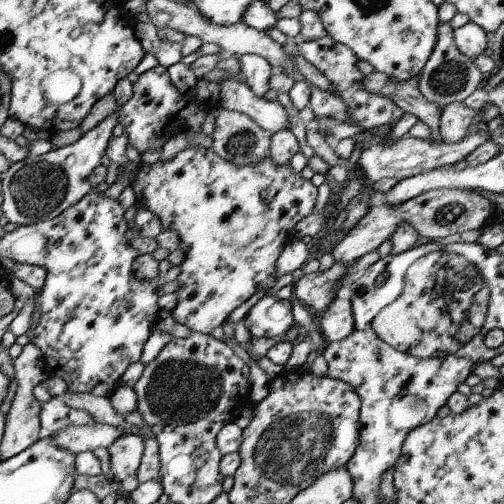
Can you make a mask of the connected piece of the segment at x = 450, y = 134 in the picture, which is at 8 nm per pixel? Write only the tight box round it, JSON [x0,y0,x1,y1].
[440,101,476,143]

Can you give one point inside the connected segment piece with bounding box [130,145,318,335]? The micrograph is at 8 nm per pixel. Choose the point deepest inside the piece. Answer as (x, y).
(232, 221)

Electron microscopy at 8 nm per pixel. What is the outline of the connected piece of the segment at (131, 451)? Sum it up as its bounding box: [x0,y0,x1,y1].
[107,433,144,492]

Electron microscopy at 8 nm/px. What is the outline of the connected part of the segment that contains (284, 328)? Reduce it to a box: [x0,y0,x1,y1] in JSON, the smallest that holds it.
[244,293,294,339]

